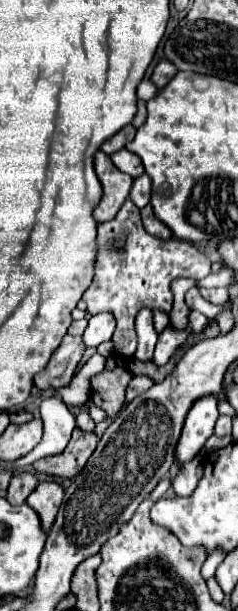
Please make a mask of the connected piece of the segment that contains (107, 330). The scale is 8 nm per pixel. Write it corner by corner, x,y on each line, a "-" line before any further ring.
105,312
105,314
91,316
89,326
85,328
85,334
83,334
83,342
85,342
87,348
97,348
101,342
111,340
113,330
115,330
113,314

